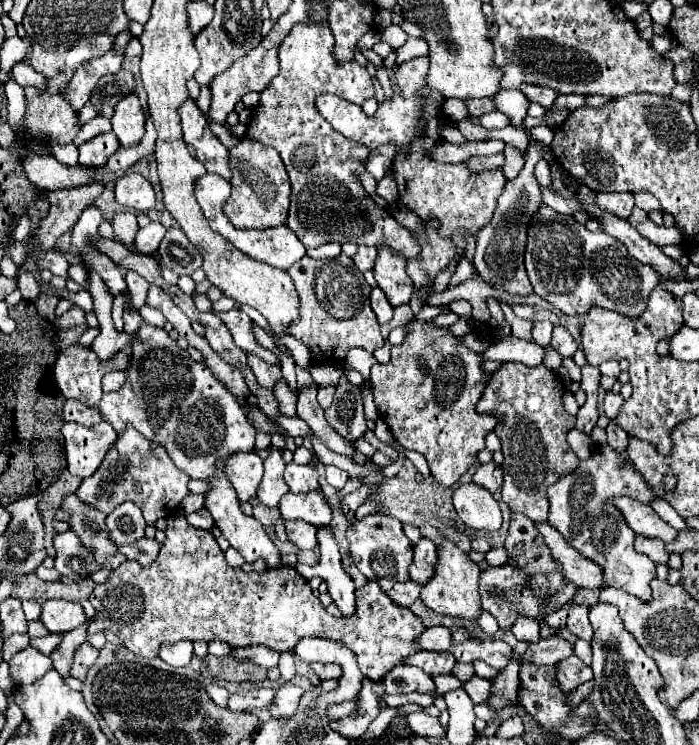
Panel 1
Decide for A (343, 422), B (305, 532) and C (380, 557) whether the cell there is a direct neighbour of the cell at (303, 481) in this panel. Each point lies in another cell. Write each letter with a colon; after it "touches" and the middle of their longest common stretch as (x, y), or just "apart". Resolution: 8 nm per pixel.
A: apart
B: apart
C: apart

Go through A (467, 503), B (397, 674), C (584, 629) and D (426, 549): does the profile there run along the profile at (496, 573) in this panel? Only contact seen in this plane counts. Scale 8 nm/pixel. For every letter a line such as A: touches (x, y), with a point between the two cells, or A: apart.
A: apart
B: apart
C: apart
D: apart

